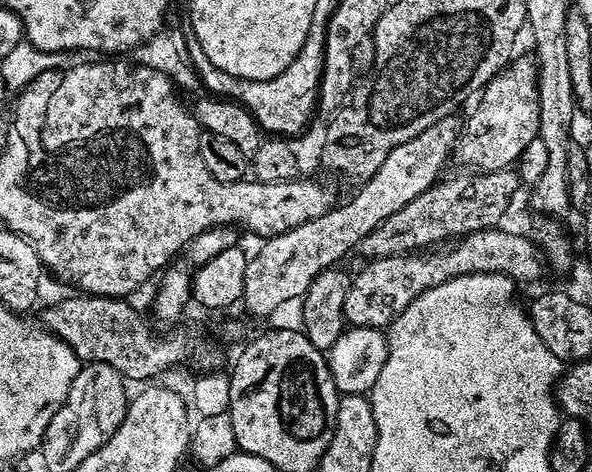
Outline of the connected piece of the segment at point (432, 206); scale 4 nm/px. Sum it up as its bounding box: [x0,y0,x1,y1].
[358,168,521,259]

